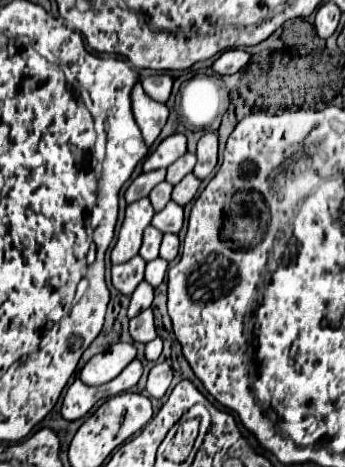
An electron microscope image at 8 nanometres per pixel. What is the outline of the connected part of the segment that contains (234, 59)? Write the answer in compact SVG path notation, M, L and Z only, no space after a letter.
M228 49L224 53L220 53L220 57L214 61L212 71L218 75L232 75L236 71L240 71L250 59L250 53L242 51L242 49Z

